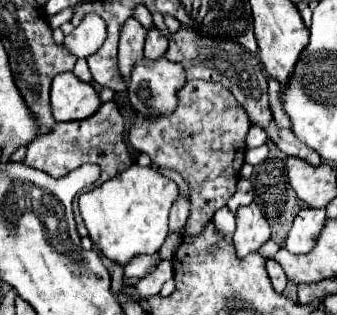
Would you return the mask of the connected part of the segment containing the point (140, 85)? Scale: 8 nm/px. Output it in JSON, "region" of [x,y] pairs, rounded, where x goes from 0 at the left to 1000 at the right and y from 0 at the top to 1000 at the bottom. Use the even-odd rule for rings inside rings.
{"region":[[[490,181],[412,187],[389,225],[377,308],[389,340],[430,365],[507,359],[525,333],[519,289],[549,270],[549,219]]]}

